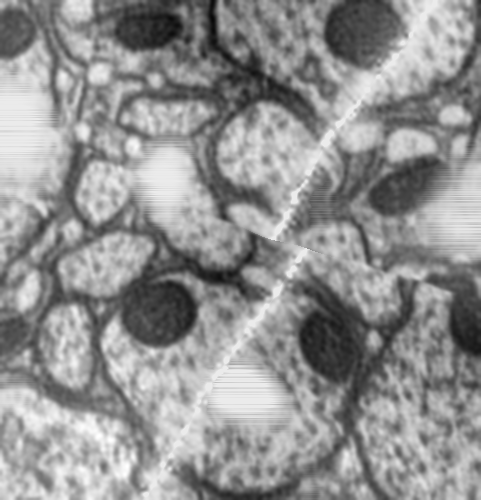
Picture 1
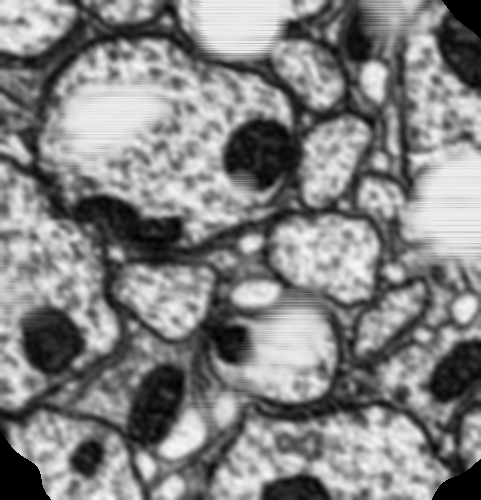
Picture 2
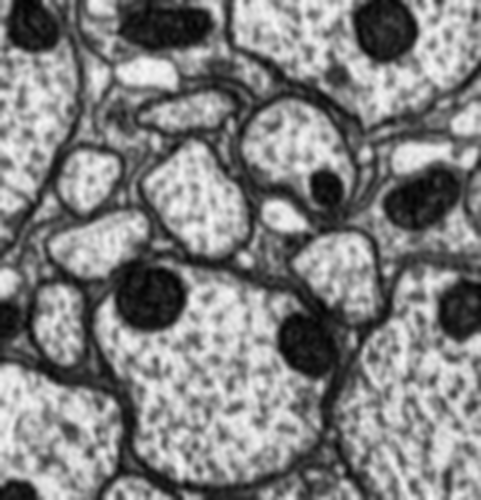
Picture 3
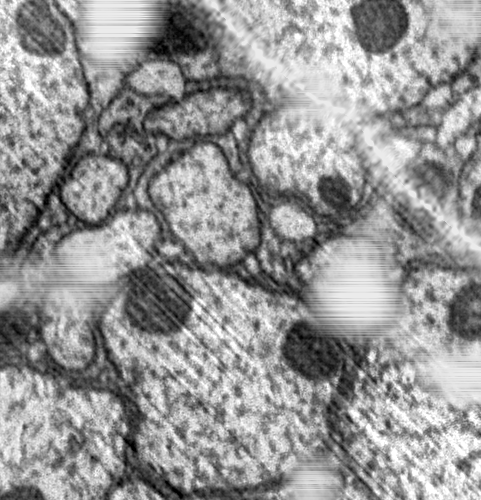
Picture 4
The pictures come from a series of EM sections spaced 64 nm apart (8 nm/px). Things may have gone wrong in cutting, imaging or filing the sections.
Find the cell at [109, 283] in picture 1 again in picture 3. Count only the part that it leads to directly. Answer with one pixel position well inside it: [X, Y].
[92, 251]

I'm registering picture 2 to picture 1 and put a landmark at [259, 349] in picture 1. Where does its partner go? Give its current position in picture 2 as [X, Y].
[155, 175]

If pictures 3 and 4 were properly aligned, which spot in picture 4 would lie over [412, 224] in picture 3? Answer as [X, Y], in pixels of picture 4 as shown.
[421, 228]

